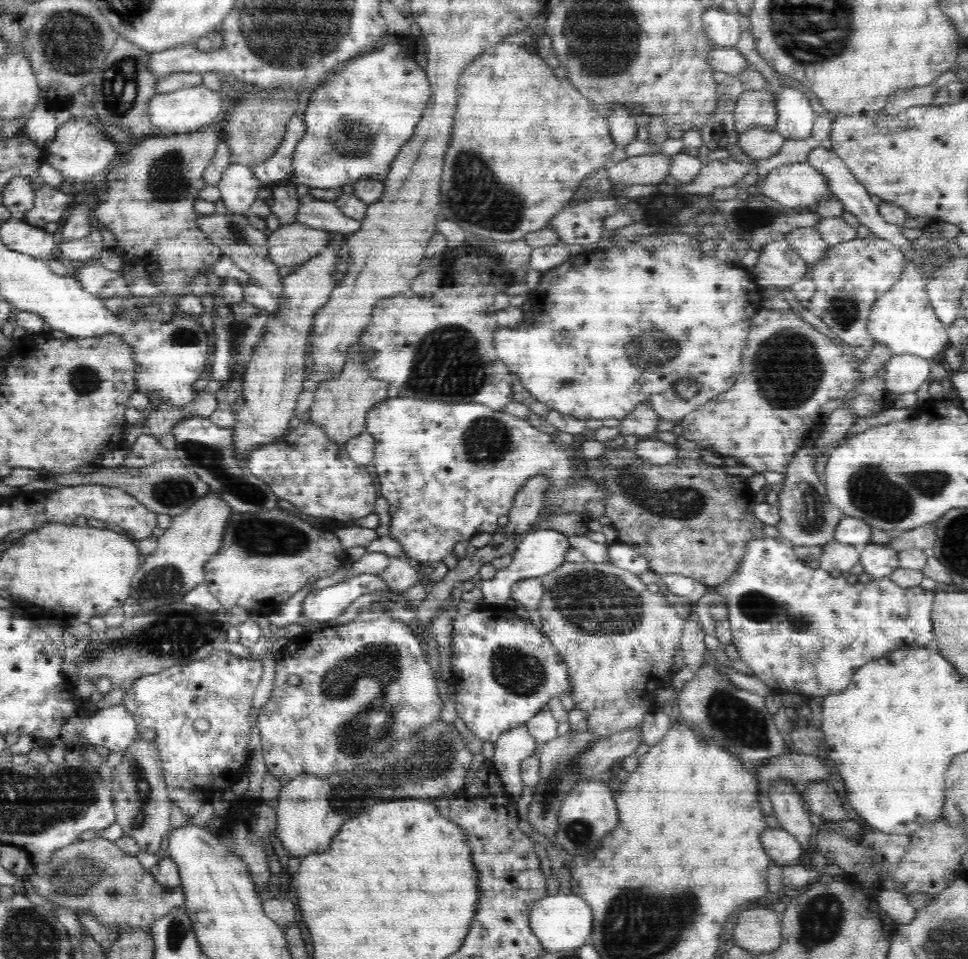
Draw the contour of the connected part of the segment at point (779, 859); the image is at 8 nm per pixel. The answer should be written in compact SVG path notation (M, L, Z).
M778 827L768 828L760 836L762 848L774 863L780 866L800 864L804 852L801 844L789 832Z

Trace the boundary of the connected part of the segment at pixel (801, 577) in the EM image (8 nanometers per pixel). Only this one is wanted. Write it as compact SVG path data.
M782 536L749 540L736 572L716 587L717 593L725 596L727 621L739 659L775 693L801 693L807 697L839 693L846 690L854 674L871 661L895 651L933 643L931 608L935 591L925 590L920 585L900 588L888 576L850 585L842 578L846 573L836 575L822 571L816 564L807 564L798 558L794 548L795 544Z

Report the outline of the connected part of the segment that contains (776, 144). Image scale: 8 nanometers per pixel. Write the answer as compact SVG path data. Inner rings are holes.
M755 126L739 133L737 144L748 156L758 160L774 156L784 141L785 138L778 131Z

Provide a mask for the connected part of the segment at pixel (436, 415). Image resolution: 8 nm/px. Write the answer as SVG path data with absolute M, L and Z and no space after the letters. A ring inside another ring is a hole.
M392 393L368 412L366 430L375 442L372 468L380 483L379 492L388 501L388 514L391 516L388 536L402 545L403 556L415 564L428 561L436 565L452 553L457 542L469 541L482 532L496 532L500 528L498 518L502 514L509 514L514 496L532 476L545 474L549 478L549 490L542 507L550 510L554 516L568 512L586 514L586 504L590 500L604 503L609 497L604 483L596 483L582 475L576 477L582 468L582 461L570 456L564 446L558 446L552 432L550 435L546 430L540 431L527 419L484 404L439 400L424 402Z

